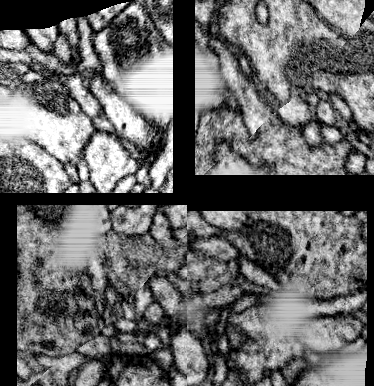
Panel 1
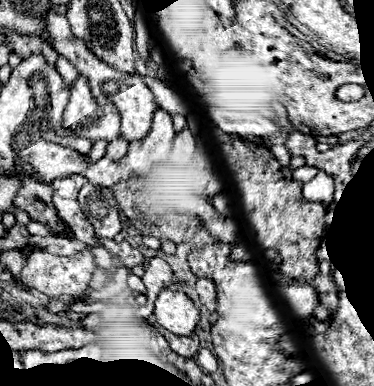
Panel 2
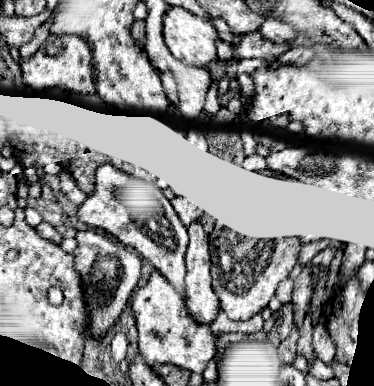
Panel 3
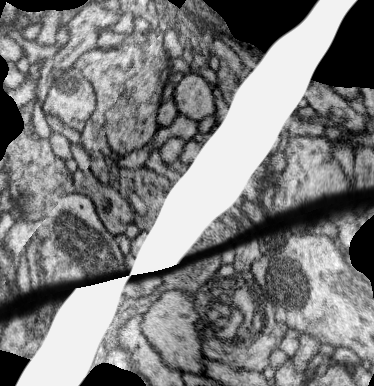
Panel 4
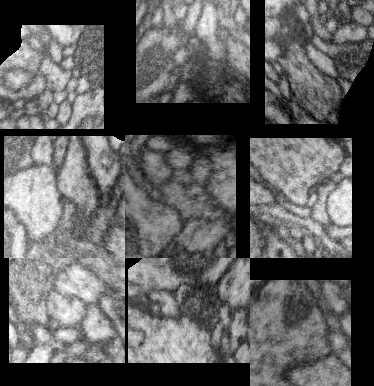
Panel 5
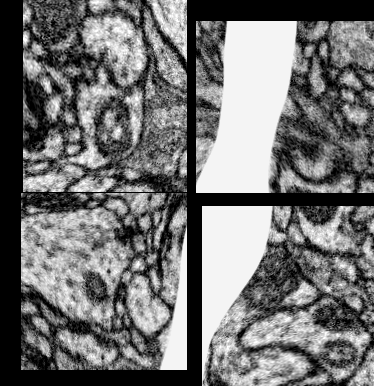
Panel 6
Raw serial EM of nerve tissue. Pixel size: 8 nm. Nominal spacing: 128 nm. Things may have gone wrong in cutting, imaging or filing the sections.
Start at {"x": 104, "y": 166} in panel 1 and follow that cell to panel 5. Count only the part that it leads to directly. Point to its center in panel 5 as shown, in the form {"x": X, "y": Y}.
{"x": 31, "y": 192}

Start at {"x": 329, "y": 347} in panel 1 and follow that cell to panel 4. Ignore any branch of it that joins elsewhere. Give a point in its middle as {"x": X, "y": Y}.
{"x": 68, "y": 96}

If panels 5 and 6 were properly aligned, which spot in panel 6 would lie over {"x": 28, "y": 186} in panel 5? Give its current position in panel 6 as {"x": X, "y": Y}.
{"x": 115, "y": 47}

